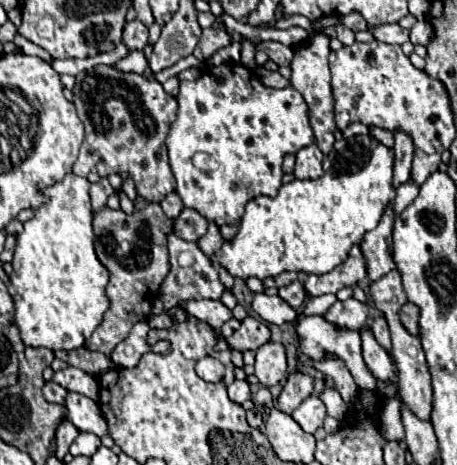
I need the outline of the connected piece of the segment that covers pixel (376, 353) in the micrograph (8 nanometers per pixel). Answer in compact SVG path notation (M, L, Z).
M364 326L360 330L360 338L362 338L364 362L366 362L368 370L374 374L374 378L392 380L394 378L394 366L388 358L388 352L384 348L380 348L380 344L376 344L376 338L372 336L372 330L368 326Z

